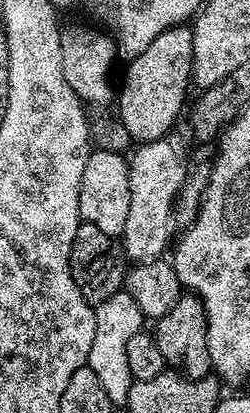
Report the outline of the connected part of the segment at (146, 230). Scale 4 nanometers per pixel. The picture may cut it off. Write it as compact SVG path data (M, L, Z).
M170 133L150 143L134 146L133 155L128 156L131 205L127 212L127 225L123 225L120 238L126 260L133 263L162 258L174 242L177 197L191 178L189 147L184 137L177 134Z

